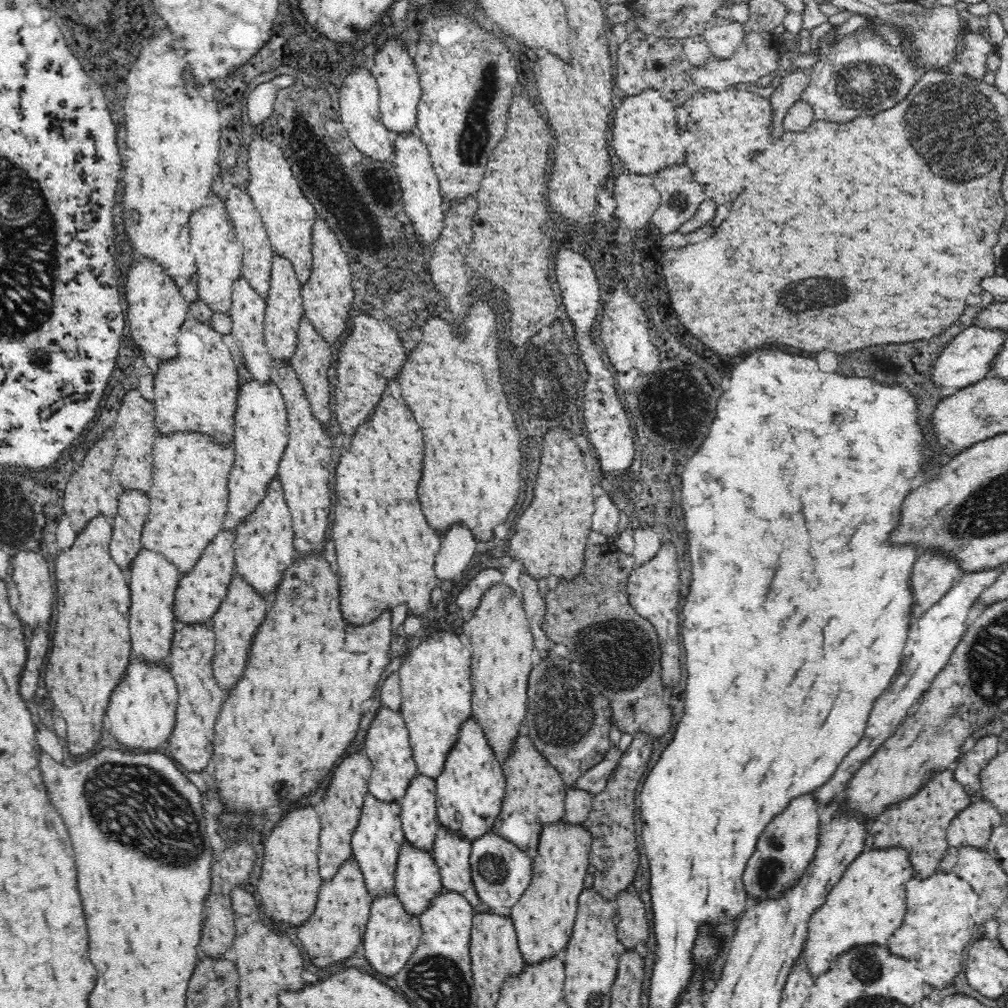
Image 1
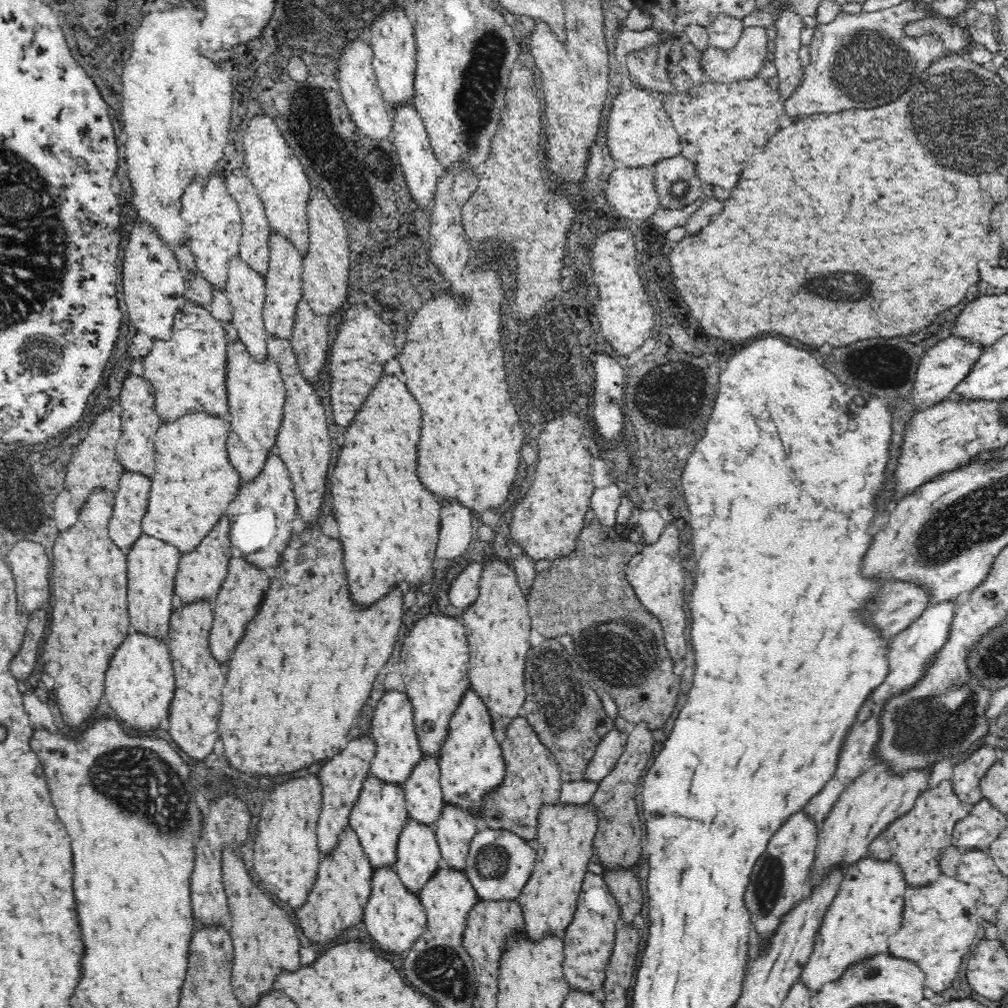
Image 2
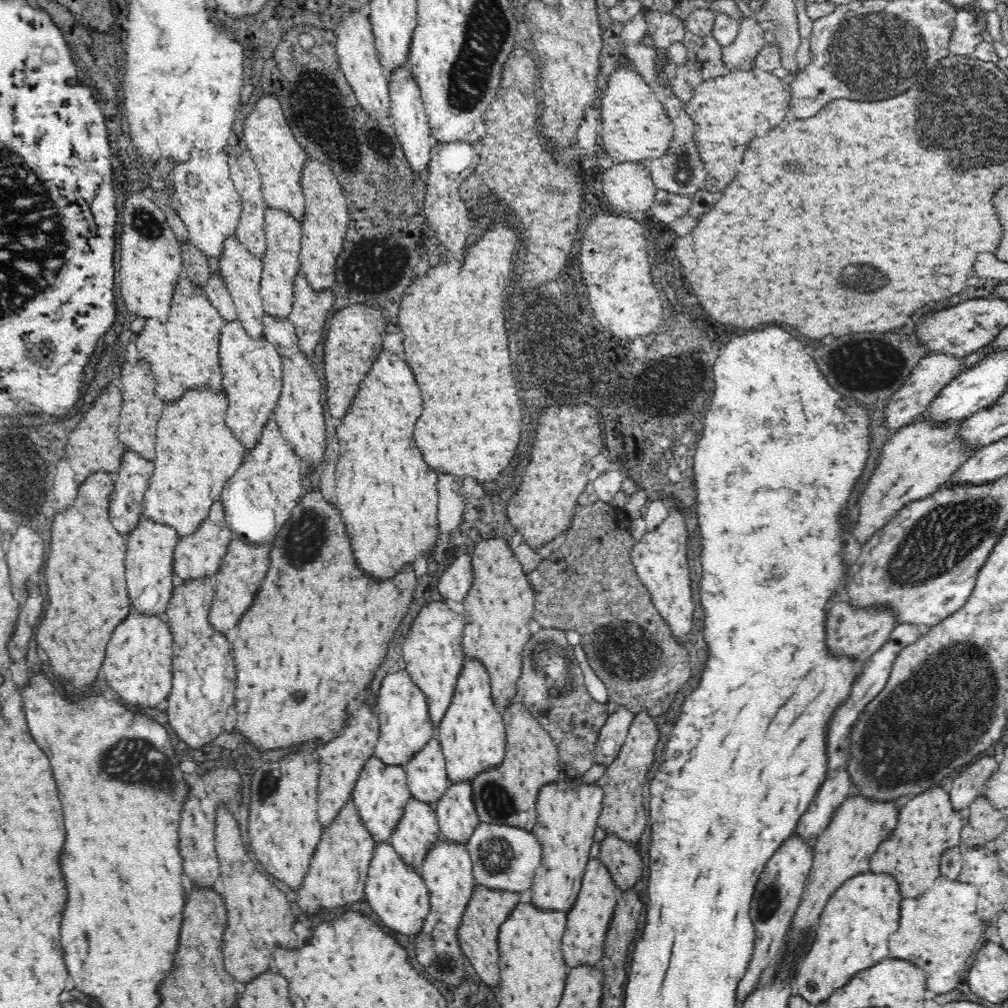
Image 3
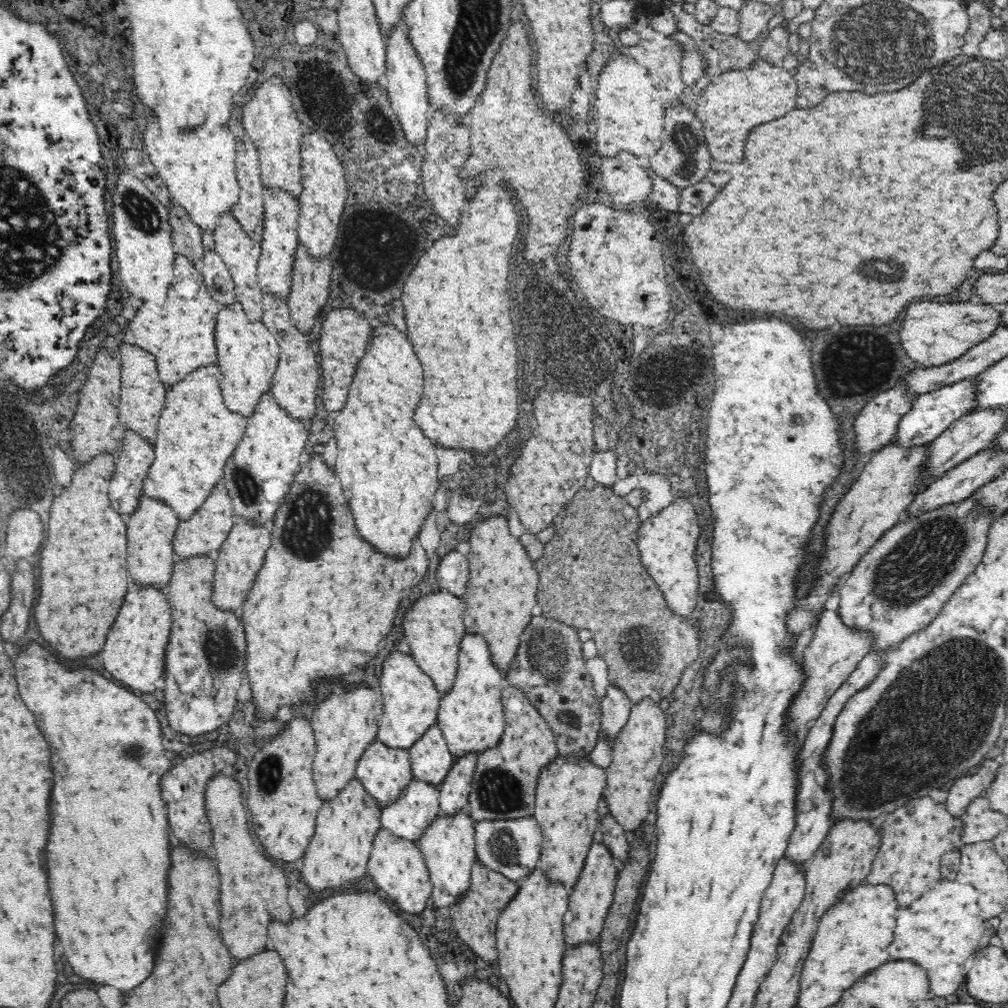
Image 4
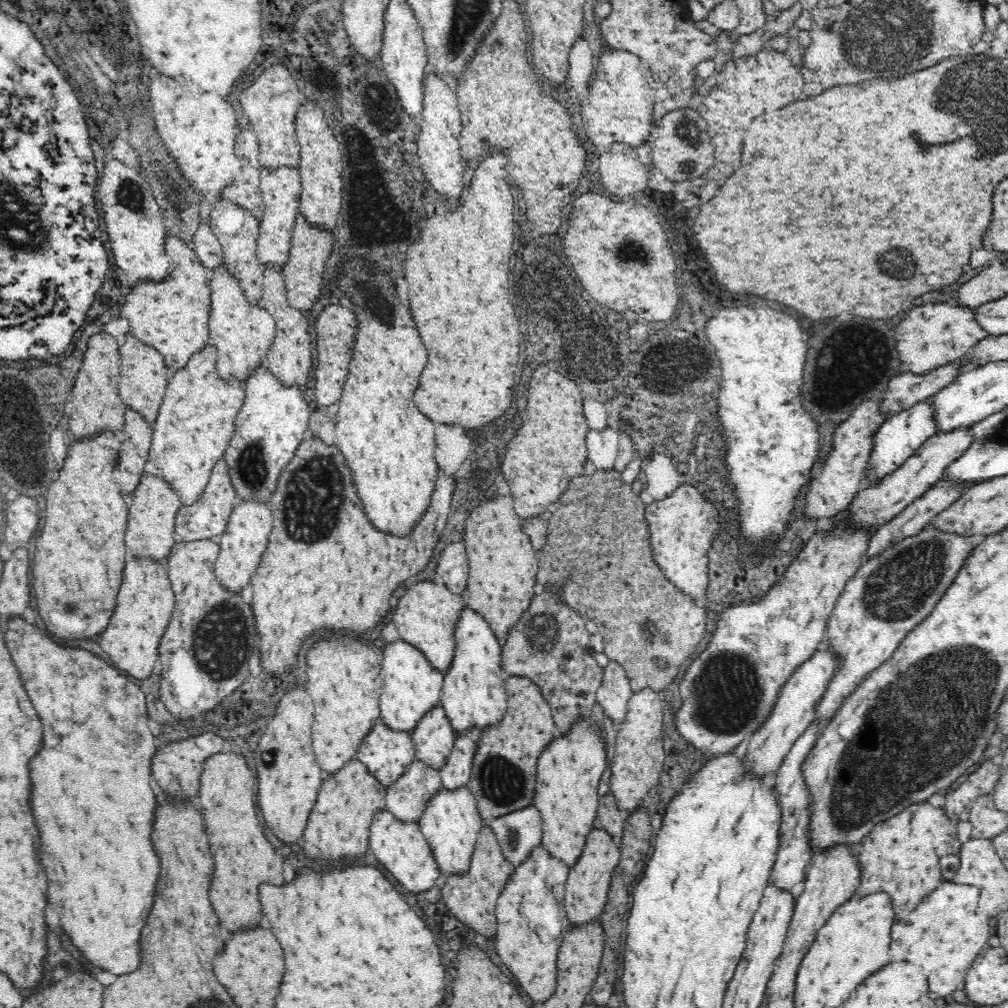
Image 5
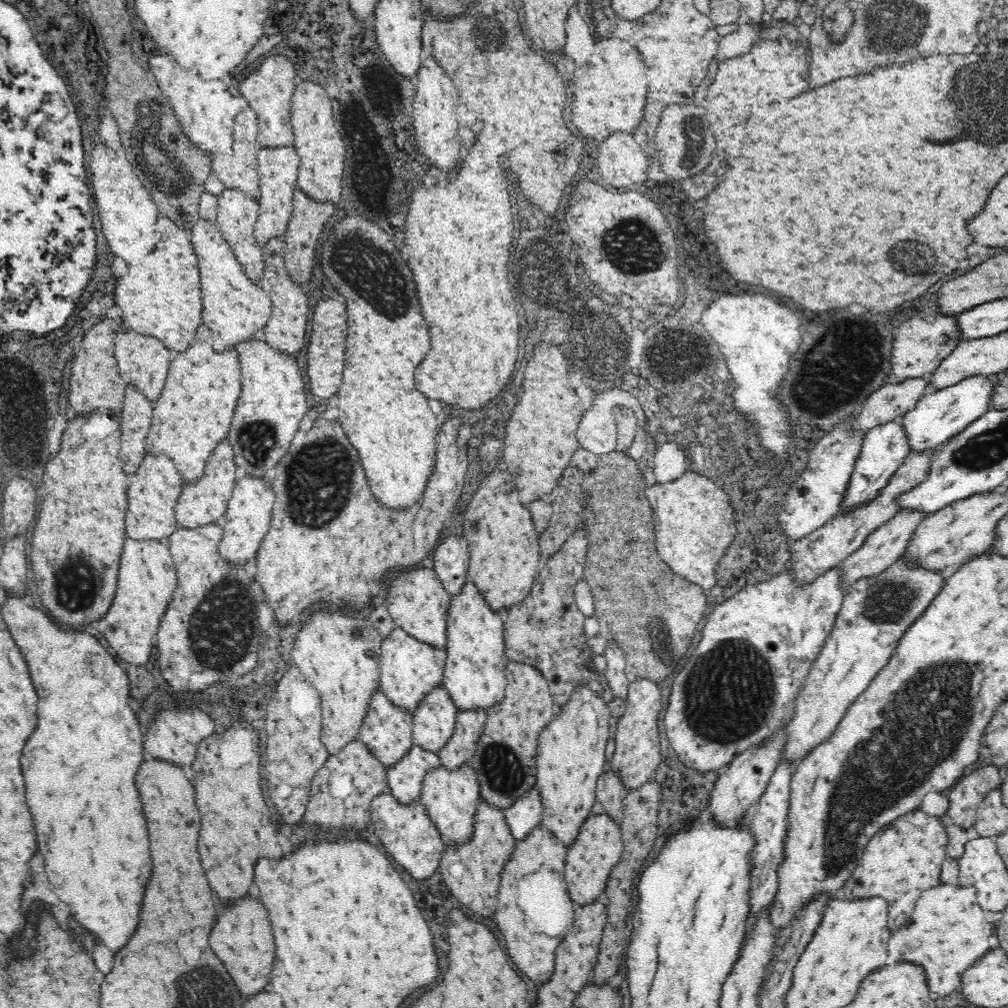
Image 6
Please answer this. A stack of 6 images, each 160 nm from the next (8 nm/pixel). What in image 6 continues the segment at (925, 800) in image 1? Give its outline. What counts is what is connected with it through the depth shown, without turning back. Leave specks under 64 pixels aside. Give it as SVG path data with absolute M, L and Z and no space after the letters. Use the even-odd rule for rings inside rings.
M915 809L898 817L898 822L886 826L874 842L866 848L866 854L854 872L854 878L846 882L846 890L841 890L847 901L864 900L880 896L888 902L888 928L890 932L898 932L908 924L910 910L914 910L914 902L926 890L940 884L940 866L946 860L947 833L940 821L932 814L924 814Z

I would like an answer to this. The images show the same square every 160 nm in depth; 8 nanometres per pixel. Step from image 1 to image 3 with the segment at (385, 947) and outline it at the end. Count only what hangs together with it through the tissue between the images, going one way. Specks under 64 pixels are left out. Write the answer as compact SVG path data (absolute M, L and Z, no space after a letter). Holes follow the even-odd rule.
M389 840L375 844L367 870L366 898L382 922L402 934L418 934L430 913L429 891L420 869L416 870L410 863L406 863Z

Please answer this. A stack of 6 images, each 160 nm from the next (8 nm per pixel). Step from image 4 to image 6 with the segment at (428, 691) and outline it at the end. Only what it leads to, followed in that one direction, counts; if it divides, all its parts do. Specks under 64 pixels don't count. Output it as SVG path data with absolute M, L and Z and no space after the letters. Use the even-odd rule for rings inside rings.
M398 625L383 639L379 650L379 688L413 714L425 694L442 683L446 658L446 649L422 642Z

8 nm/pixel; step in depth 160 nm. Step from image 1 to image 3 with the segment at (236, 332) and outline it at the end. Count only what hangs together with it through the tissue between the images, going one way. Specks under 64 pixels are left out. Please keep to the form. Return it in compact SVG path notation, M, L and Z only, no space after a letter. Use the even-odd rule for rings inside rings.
M235 233L228 235L222 243L222 252L219 254L219 266L226 286L230 289L234 304L237 308L237 318L240 319L244 329L252 335L263 335L263 318L265 310L262 304L259 286L261 283L261 270L263 259L260 259L246 249L246 245L238 239Z

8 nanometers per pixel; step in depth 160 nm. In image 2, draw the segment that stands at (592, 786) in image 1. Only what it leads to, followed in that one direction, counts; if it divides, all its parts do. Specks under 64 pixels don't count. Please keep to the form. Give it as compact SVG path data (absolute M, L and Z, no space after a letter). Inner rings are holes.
M614 727L609 730L598 743L594 756L590 759L584 778L599 782L617 763L624 752L628 734Z

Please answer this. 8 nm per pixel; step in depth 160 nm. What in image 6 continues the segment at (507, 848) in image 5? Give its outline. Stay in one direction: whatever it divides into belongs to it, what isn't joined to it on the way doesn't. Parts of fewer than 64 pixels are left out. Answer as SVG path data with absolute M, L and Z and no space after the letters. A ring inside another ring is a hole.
M532 786L528 794L504 808L504 814L514 840L524 838L533 826L542 821L542 798L538 786Z

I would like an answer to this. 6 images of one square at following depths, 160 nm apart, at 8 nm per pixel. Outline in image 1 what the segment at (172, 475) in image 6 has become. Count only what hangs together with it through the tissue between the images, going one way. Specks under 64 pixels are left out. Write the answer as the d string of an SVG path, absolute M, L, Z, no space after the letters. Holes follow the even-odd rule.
M142 548L130 564L130 634L132 634L132 648L138 654L146 654L146 658L158 658L166 663L174 636L174 597L180 578L176 565L148 548Z

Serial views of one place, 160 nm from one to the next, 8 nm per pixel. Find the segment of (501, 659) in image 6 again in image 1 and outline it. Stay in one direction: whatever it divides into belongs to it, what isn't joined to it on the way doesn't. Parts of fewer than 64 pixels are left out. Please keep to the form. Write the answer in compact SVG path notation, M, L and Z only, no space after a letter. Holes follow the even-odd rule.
M470 715L462 722L458 740L448 751L442 772L435 779L440 824L466 835L470 841L491 830L503 804L506 777L476 717Z

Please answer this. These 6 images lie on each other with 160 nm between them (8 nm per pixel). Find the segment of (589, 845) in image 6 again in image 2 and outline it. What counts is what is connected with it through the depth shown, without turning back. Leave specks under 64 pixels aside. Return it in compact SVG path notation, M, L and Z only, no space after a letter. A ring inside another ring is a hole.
M586 871L578 896L577 909L564 933L563 973L570 989L586 989L602 993L605 970L614 948L617 921L621 918L620 905L611 895L602 874Z

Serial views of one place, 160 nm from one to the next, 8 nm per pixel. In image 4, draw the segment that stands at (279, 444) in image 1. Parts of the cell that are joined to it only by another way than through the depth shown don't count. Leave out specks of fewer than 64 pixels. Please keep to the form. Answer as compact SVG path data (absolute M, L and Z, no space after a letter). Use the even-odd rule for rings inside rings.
M232 301L221 306L216 315L216 348L218 348L218 364L222 373L219 386L226 406L234 406L234 410L242 410L242 414L254 412L259 396L270 391L271 378L279 357L279 342L276 334L266 323L258 319L256 322L248 318L240 301Z

